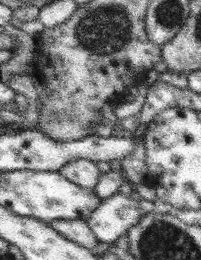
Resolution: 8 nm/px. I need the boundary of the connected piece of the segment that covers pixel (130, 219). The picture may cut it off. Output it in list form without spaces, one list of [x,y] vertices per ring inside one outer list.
[[[116,194],[94,212],[88,225],[102,243],[116,243],[129,235],[129,231],[140,222],[142,215],[140,204],[122,194]]]

